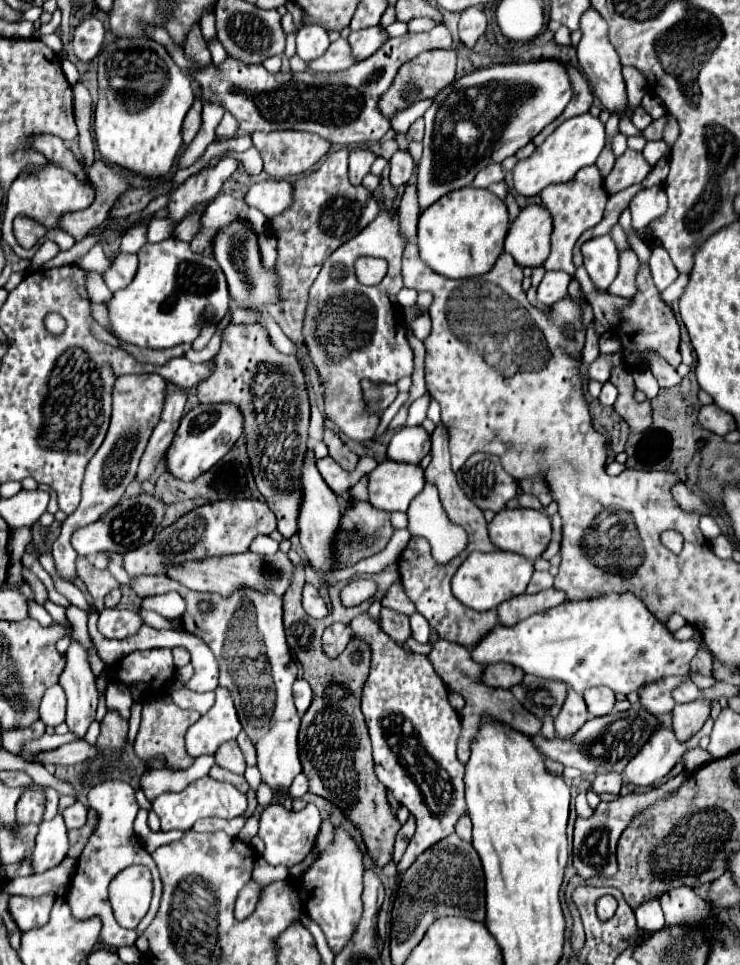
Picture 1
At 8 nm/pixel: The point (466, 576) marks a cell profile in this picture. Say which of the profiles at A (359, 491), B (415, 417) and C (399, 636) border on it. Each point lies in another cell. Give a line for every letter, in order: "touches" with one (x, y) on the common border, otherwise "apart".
A: apart
B: apart
C: apart

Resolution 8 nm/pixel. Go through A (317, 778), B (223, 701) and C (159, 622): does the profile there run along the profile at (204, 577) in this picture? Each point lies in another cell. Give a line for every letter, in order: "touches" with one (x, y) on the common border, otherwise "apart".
A: touches (290, 580)
B: apart
C: apart

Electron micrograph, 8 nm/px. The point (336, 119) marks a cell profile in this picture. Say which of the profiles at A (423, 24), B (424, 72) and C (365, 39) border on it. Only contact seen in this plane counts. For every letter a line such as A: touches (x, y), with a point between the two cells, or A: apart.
A: touches (422, 32)
B: touches (397, 71)
C: touches (374, 52)

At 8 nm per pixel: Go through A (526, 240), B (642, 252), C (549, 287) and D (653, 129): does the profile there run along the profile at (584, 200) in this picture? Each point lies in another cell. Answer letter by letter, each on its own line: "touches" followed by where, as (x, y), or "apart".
A: touches (551, 231)
B: apart
C: touches (560, 271)
D: apart

